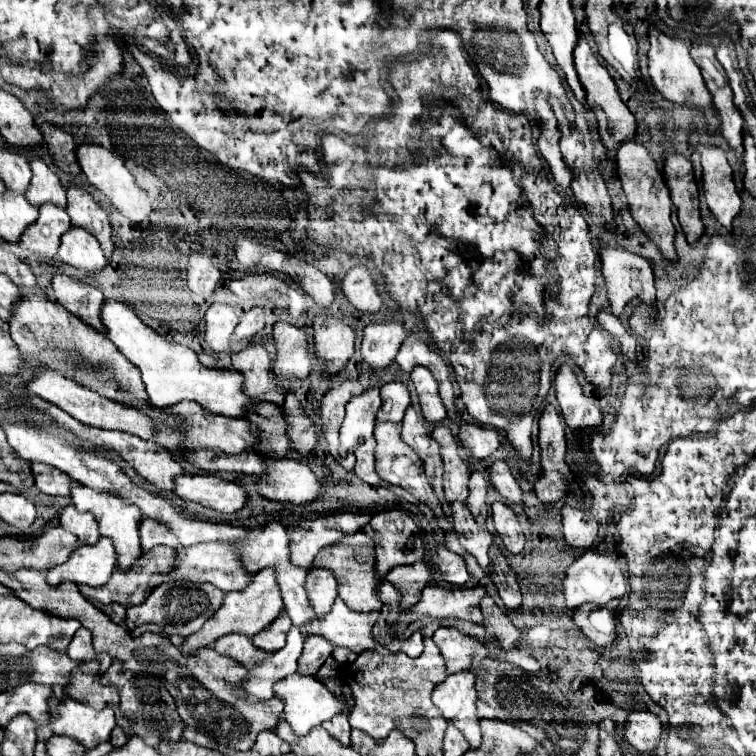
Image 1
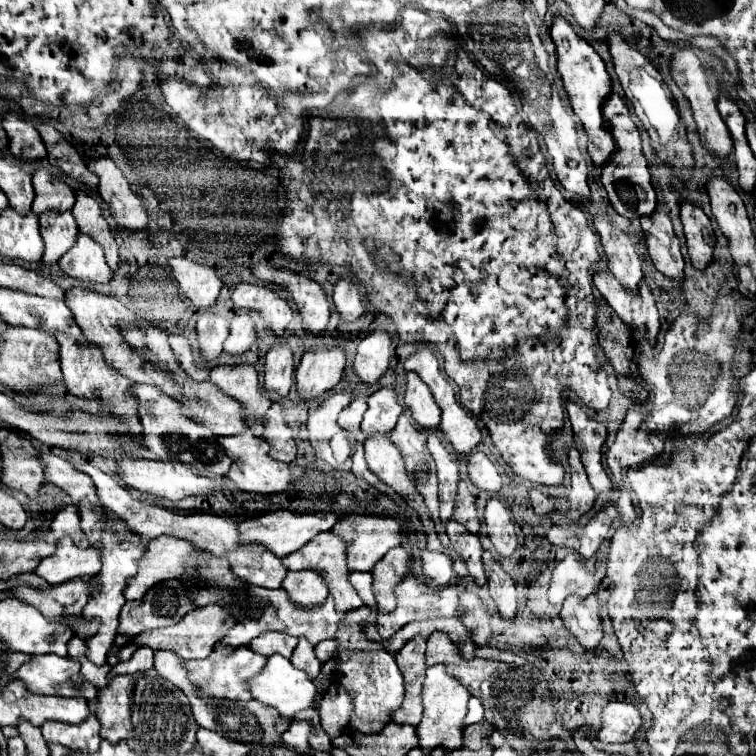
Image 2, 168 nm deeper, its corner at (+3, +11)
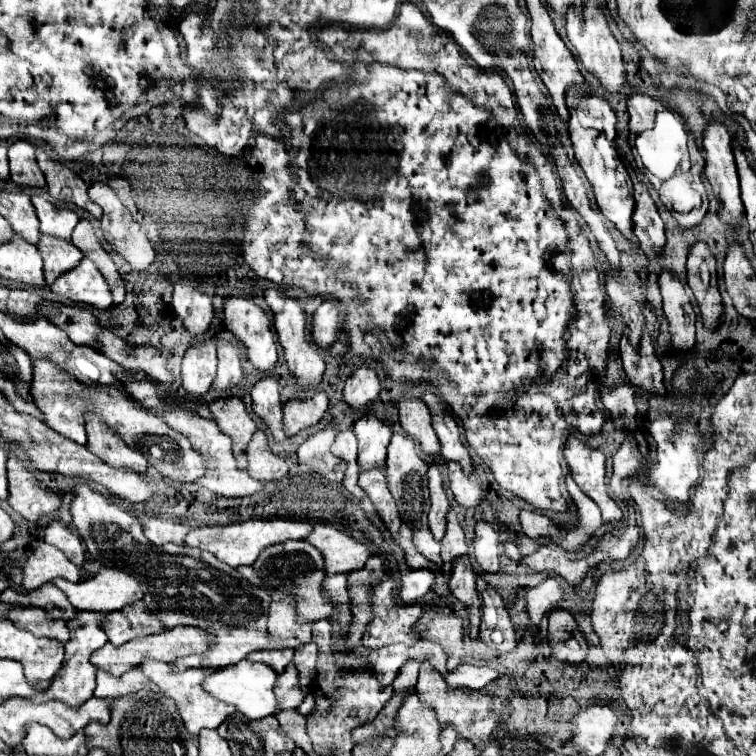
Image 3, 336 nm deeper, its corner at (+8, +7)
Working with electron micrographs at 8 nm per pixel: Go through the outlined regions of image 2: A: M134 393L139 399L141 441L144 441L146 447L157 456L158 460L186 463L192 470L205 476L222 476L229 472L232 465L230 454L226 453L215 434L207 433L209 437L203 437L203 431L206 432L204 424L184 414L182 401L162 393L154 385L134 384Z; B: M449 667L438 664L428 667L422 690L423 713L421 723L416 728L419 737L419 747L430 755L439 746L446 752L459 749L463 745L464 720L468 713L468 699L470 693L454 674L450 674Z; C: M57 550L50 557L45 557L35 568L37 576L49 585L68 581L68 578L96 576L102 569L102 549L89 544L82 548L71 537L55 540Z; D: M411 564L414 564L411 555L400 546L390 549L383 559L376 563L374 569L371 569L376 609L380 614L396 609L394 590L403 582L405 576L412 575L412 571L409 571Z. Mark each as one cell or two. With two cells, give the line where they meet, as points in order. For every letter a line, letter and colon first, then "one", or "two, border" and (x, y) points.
A: one
B: one
C: one
D: one

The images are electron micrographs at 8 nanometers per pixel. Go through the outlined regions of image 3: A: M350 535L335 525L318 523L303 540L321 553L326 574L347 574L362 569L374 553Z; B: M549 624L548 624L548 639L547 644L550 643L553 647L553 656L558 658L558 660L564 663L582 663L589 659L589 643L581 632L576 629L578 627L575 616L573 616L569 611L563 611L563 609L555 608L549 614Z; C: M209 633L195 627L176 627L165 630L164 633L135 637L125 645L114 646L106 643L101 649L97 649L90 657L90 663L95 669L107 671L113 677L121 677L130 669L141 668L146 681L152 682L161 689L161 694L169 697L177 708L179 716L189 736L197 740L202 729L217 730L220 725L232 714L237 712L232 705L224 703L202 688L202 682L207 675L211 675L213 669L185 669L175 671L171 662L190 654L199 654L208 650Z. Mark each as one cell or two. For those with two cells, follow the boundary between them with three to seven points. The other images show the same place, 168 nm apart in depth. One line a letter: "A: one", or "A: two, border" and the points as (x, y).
A: one
B: one
C: two, border (170, 664), (160, 660), (147, 659), (141, 667)

